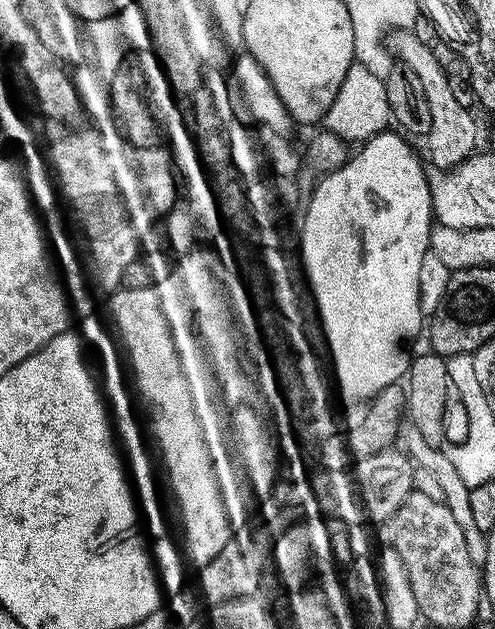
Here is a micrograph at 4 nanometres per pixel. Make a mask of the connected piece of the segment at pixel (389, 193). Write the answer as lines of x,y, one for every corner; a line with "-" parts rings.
385,130
377,133
363,141
359,145
360,153
349,155
348,160
333,171
323,173
319,177
316,189
312,192
312,201
308,204
308,213
304,216
304,233
300,236
299,259
302,261
305,277
308,286
312,290
312,296
316,299
316,309
320,315
320,321
324,327
324,343
326,352
332,355
332,368
336,371
334,384
338,389
338,396
348,404
360,404
371,402
376,399
380,392
389,391
393,387
395,380
403,381
408,371
410,355
404,347
408,340
412,340
422,332
422,313
420,311
420,295
418,294
418,270
422,266
422,258
430,250
432,242
432,230
434,227
434,217
432,215
432,191
428,185
429,173
424,172
425,161
416,157
416,152
407,144
399,131

